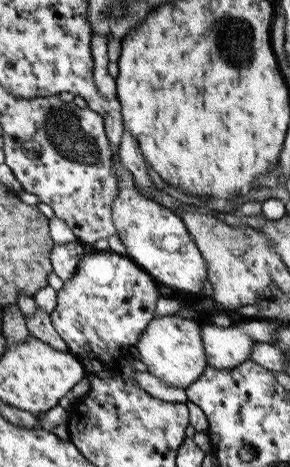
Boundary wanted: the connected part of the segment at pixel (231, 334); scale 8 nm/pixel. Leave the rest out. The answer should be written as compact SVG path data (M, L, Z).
M205 324L201 330L201 337L208 365L219 371L233 369L249 360L256 344L255 340L235 324L229 327Z

